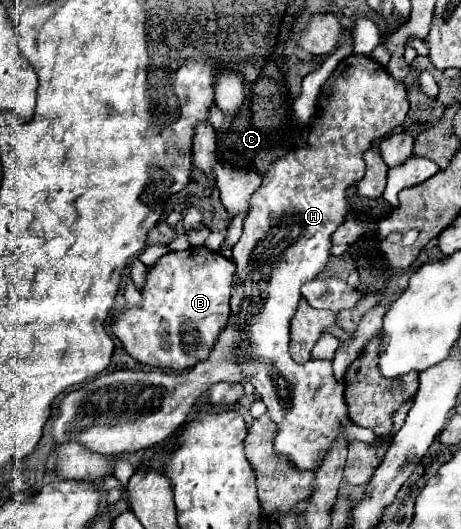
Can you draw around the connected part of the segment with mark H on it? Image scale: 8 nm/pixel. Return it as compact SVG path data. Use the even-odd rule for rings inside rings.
M349 55L323 83L317 101L317 119L305 145L299 151L291 151L285 157L275 159L263 177L261 187L251 197L249 213L243 223L243 235L233 247L233 259L237 265L231 315L227 327L219 333L211 355L185 373L143 373L143 371L113 371L99 375L91 383L77 391L71 391L59 405L59 417L53 423L55 443L77 441L87 449L103 455L133 453L153 447L173 435L187 419L193 403L213 383L253 383L257 395L263 399L271 421L277 425L273 435L273 447L277 455L299 471L317 469L329 453L333 441L343 437L347 443L363 441L375 443L373 431L355 425L349 419L345 403L345 385L333 377L331 361L309 359L307 363L295 363L289 355L289 321L301 299L301 285L311 281L329 261L333 247L331 235L345 221L349 213L347 189L357 185L365 175L363 153L373 147L375 141L387 137L397 129L409 113L407 87L393 79L377 61L363 55Z

